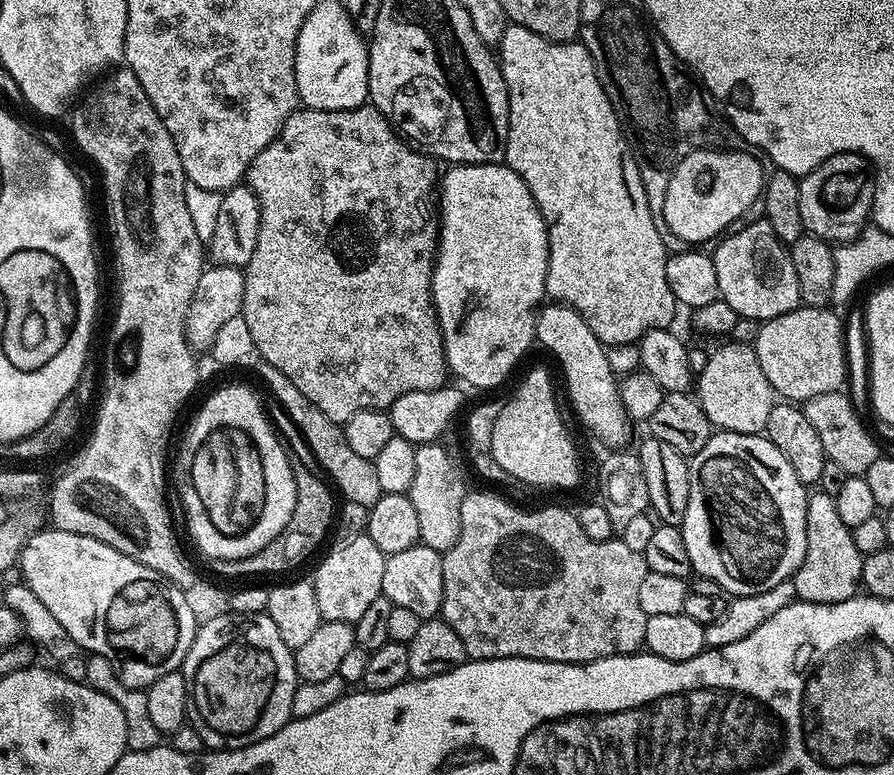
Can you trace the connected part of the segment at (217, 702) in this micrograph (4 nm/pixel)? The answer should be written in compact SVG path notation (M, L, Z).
M227 612L224 616L215 616L203 621L196 629L196 637L186 654L182 671L188 687L187 723L192 724L194 730L198 730L198 734L202 734L202 742L205 749L227 750L229 748L245 748L254 742L262 742L266 738L270 738L275 732L282 730L289 720L293 719L292 703L294 702L294 690L298 683L296 658L293 649L288 648L286 642L282 642L282 634L278 634L278 626L274 626L272 619L264 612Z

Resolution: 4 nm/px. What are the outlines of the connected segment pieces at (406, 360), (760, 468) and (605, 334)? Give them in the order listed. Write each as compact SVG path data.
M365 106L355 108L354 110L342 110L341 112L327 112L326 110L301 107L293 112L290 118L286 118L286 122L276 136L276 140L270 142L270 146L266 146L266 150L262 150L262 154L258 154L258 158L254 158L254 162L248 168L248 175L246 177L247 187L251 188L252 193L256 195L260 202L260 229L258 230L258 238L254 246L254 254L250 258L250 262L245 264L242 269L244 273L244 307L242 315L246 322L246 327L250 329L250 334L254 338L256 352L258 356L261 356L259 359L265 364L282 370L282 374L286 374L286 378L290 378L290 382L294 382L294 386L298 386L298 390L302 390L302 394L306 394L306 398L310 398L310 402L314 406L318 406L318 410L322 410L322 414L326 414L326 418L330 418L335 424L343 425L344 421L354 414L358 414L358 410L391 409L392 403L398 398L402 398L402 394L410 394L414 390L442 388L445 387L447 381L444 379L449 379L448 363L444 357L444 339L440 333L440 323L436 321L436 307L432 304L432 266L436 263L438 224L434 219L433 209L432 212L428 209L428 191L431 188L433 191L434 185L438 180L438 171L436 172L435 166L437 167L423 151L414 150L411 143L401 139L394 131L392 125L388 123L386 117L377 108Z
M713 431L710 442L706 442L706 446L702 446L702 450L698 450L698 454L694 454L688 460L688 477L690 478L690 498L686 502L686 518L684 523L679 525L679 530L684 536L692 570L697 577L705 576L713 579L732 598L762 594L762 590L774 590L774 586L778 586L778 582L795 577L806 554L806 506L810 492L798 478L798 474L794 474L794 466L790 466L790 462L786 462L782 450L778 450L778 446L774 446L774 442L770 442L767 435L751 436L737 432Z
M513 23L505 27L504 33L498 38L498 44L500 44L500 52L498 48L500 73L504 75L508 91L508 137L504 163L514 170L514 174L522 178L522 182L526 182L548 226L548 277L544 287L545 293L549 297L552 296L553 301L563 302L575 310L605 346L634 344L652 328L668 328L678 311L676 299L670 290L670 282L666 282L666 262L670 252L669 249L664 249L664 240L660 237L662 228L657 217L655 215L652 217L652 208L648 205L649 189L642 182L635 155L628 147L628 139L624 136L624 131L614 114L614 106L610 106L610 98L606 98L606 90L602 90L602 82L598 82L594 58L590 58L583 43L555 44L552 40L534 34L534 30L526 30L526 26Z

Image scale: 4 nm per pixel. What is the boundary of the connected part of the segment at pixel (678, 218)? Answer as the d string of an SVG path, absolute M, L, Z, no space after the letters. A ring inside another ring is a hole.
M691 149L689 155L681 157L676 167L667 177L664 186L664 198L662 200L661 221L665 229L680 241L688 242L690 246L700 246L708 240L715 241L728 229L731 229L756 202L761 199L764 190L766 171L764 172L758 159L748 156L749 153L725 153L715 149ZM698 172L704 172L712 176L712 187L704 190L698 188Z

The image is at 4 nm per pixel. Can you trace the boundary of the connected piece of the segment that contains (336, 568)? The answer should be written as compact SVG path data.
M366 534L337 543L337 545L337 548L317 566L316 577L311 577L310 583L318 598L318 610L324 620L355 625L356 620L362 618L363 612L369 608L370 602L374 602L374 598L382 594L382 570L386 557L382 550L378 550L378 546L374 546L374 542Z

